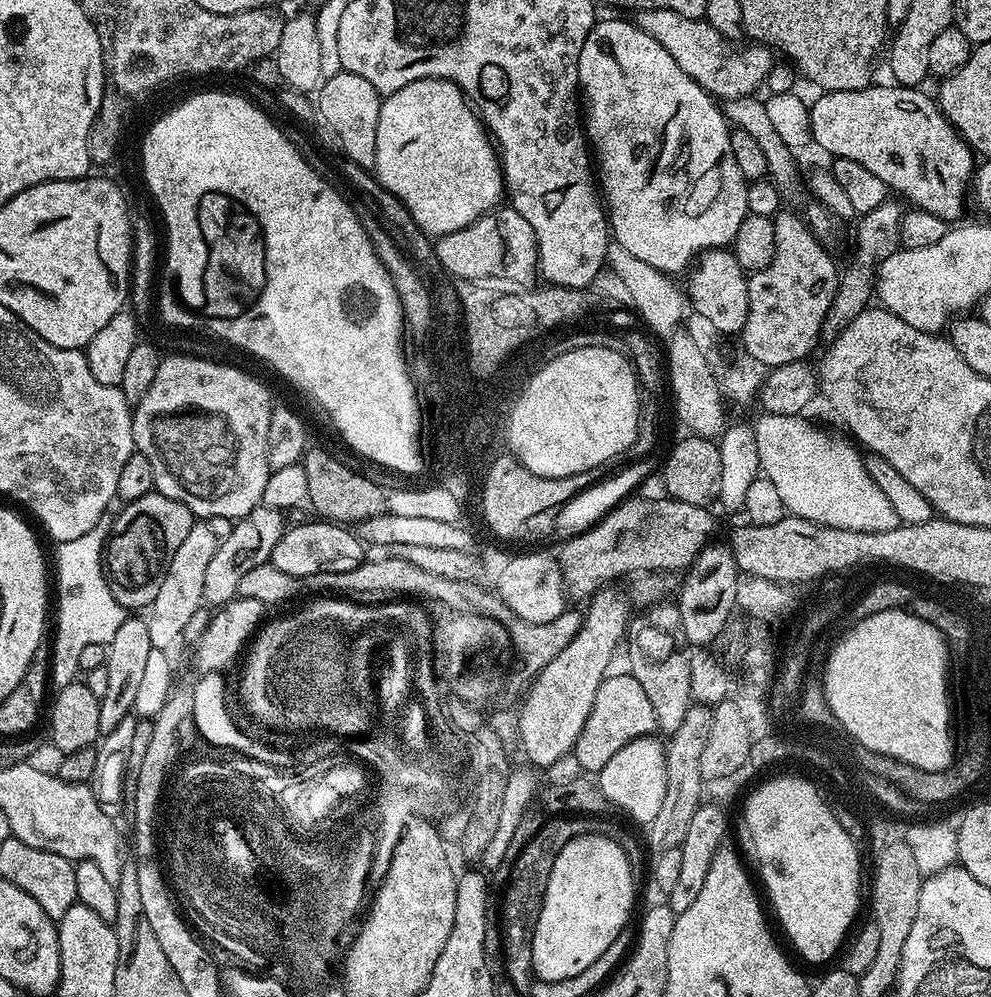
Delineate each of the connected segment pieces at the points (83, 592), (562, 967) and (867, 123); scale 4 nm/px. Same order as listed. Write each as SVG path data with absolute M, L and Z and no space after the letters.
M107 523L97 524L94 530L74 538L70 542L59 542L56 547L56 572L54 568L54 592L60 595L60 609L55 609L56 641L52 644L52 680L61 689L77 679L78 654L82 646L107 645L114 638L126 617L125 608L117 602L108 585L104 566L104 550L110 531Z
M592 830L587 836L566 842L566 846L562 846L562 854L554 858L554 870L550 870L546 898L530 932L533 973L541 980L565 980L582 974L582 970L598 961L606 946L610 946L618 934L629 927L628 919L632 916L632 903L635 900L632 864L618 841L599 836L596 830Z
M895 82L873 83L862 90L838 90L819 93L816 101L809 107L810 140L832 158L850 158L859 162L882 178L893 193L899 194L909 205L938 214L945 222L956 222L964 212L964 200L969 199L970 185L974 175L974 153L967 142L953 130L952 124L942 114L940 105L931 95L920 92L919 87L905 88Z

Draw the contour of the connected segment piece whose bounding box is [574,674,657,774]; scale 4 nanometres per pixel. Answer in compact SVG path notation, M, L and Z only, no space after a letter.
M608 674L598 686L589 717L578 735L574 754L585 773L596 774L606 766L606 762L610 762L610 758L614 758L614 754L618 754L618 750L622 750L638 738L651 736L656 731L654 707L650 706L638 678L629 674Z

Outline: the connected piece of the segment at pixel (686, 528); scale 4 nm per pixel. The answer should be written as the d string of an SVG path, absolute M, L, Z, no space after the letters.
M627 498L622 500L612 511L605 513L592 528L584 533L569 536L563 541L558 552L559 564L564 572L564 585L567 595L574 601L587 601L596 592L605 586L611 585L612 580L619 576L628 576L631 572L648 572L644 574L656 574L660 572L676 572L687 569L695 557L707 547L713 539L712 531L716 528L716 520L711 516L707 507L699 508L671 498L664 500L634 500Z

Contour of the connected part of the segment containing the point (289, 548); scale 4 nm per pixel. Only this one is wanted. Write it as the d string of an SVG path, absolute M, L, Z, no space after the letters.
M312 518L309 524L296 524L289 527L278 538L272 551L270 563L282 574L297 578L307 578L314 574L338 573L342 570L354 570L354 566L364 563L366 545L351 527L337 522L325 522Z

